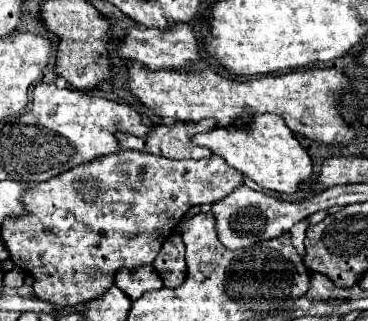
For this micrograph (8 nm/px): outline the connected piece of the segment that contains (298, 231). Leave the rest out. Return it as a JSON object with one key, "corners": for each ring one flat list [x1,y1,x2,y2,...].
{"corners":[[308,219,298,221,298,223,290,229,292,243,294,243,294,247,296,247,296,251,298,251,300,255,304,255,304,237,306,237,306,229,308,229]]}

